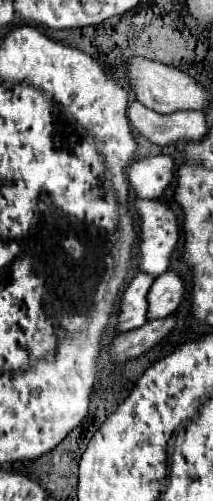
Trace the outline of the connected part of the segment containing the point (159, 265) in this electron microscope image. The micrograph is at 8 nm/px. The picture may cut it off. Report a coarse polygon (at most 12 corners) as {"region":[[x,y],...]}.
{"region":[[138,199],[140,271],[168,271],[178,217],[166,203]]}

